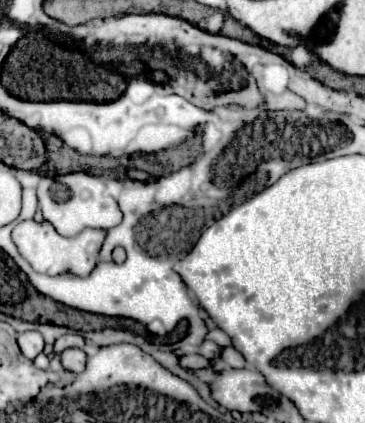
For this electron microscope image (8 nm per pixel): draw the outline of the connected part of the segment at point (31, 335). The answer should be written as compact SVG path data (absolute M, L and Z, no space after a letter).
M22 332L22 334L18 334L18 346L26 358L34 360L44 348L42 334L40 332Z

